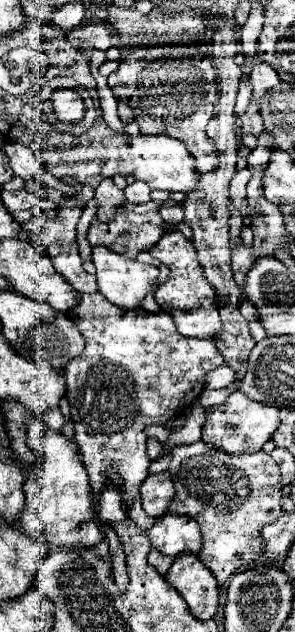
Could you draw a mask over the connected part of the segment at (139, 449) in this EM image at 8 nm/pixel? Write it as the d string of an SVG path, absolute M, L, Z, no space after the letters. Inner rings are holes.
M66 198L58 208L56 218L48 220L48 228L40 236L40 242L46 246L54 268L80 292L80 304L74 306L68 316L84 336L86 348L64 368L64 378L68 386L76 444L96 496L94 522L110 540L108 548L112 554L112 576L124 594L130 582L126 560L112 526L100 522L100 492L108 480L114 482L112 474L118 474L122 480L122 504L128 512L128 508L140 496L140 486L146 480L150 466L144 428L150 424L164 424L172 416L178 416L190 408L190 404L194 404L204 390L206 374L212 368L222 366L224 358L212 338L184 338L176 330L174 320L166 310L148 312L142 306L126 310L106 300L98 292L96 276L84 272L82 268L82 258L76 244L76 224L80 216L82 208L76 206L76 200Z

